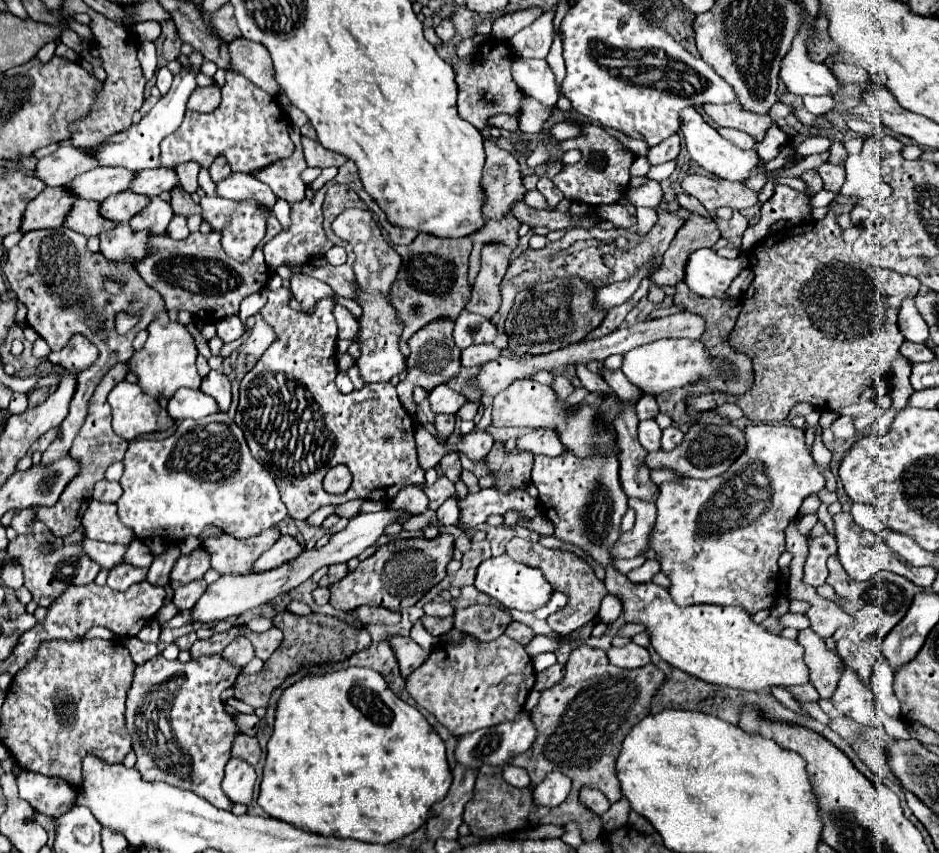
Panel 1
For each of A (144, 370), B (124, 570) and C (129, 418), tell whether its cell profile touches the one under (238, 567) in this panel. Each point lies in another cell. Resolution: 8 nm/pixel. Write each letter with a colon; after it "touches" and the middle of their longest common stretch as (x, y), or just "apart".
A: apart
B: apart
C: apart

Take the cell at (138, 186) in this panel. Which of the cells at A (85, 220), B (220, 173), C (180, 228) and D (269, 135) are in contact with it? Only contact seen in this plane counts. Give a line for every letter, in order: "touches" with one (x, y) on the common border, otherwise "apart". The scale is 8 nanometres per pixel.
A: apart
B: apart
C: apart
D: touches (167, 167)

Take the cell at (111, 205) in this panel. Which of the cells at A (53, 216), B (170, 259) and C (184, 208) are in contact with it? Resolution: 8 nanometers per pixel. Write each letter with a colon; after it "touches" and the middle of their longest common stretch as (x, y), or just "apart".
A: apart
B: apart
C: apart

